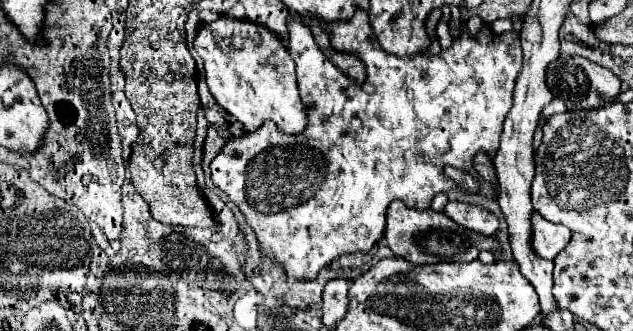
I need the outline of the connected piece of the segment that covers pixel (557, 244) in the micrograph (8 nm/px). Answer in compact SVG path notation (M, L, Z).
M534 213L532 223L534 223L534 231L532 231L534 253L540 255L542 259L554 259L570 241L568 227L550 223L542 219L538 213Z

